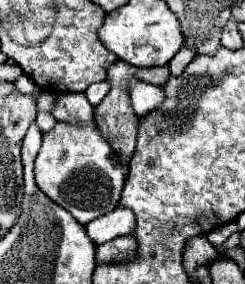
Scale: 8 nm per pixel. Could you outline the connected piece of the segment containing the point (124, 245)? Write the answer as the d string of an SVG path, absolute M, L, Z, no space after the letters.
M131 235L117 237L97 247L97 263L117 263L117 261L131 261L137 255L137 241Z

